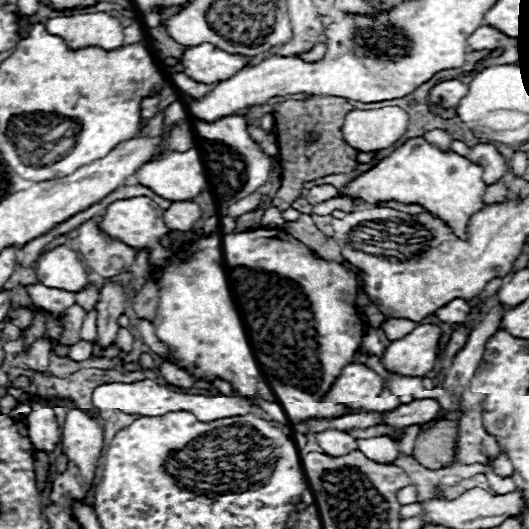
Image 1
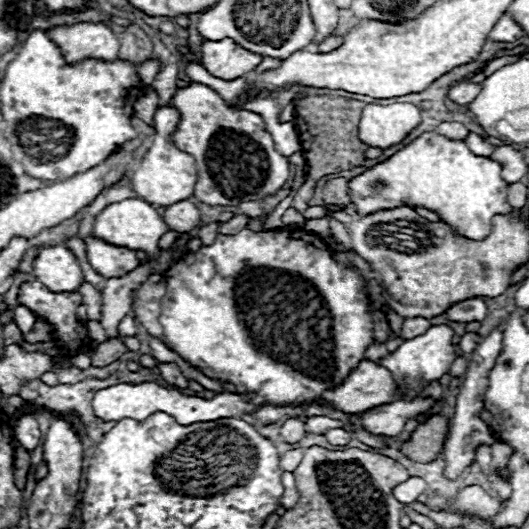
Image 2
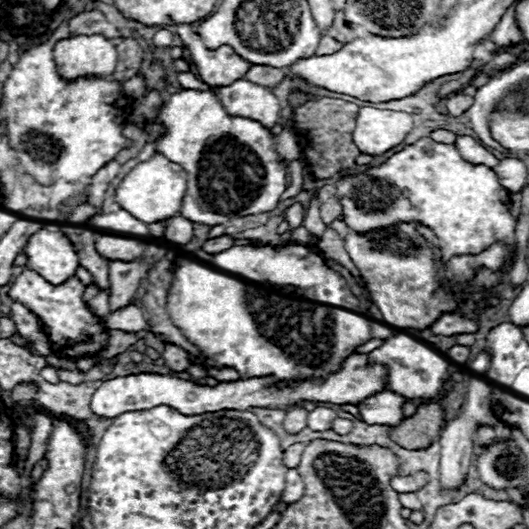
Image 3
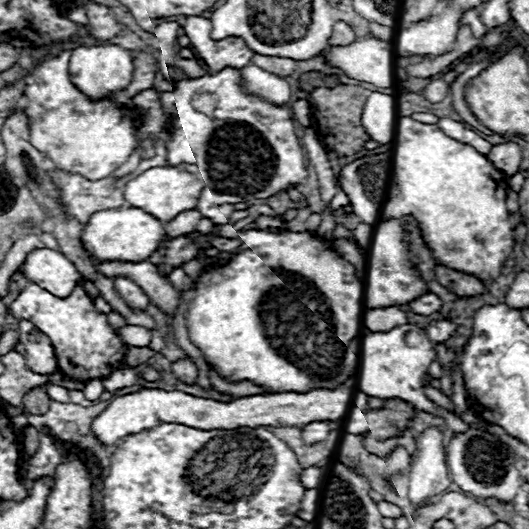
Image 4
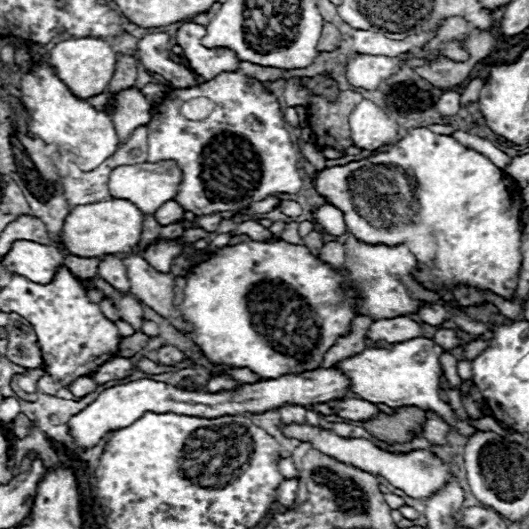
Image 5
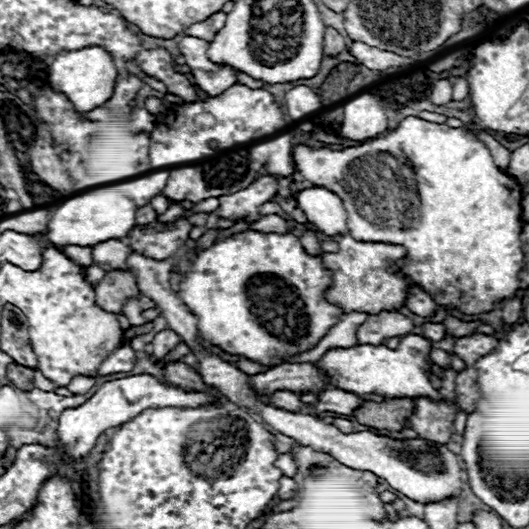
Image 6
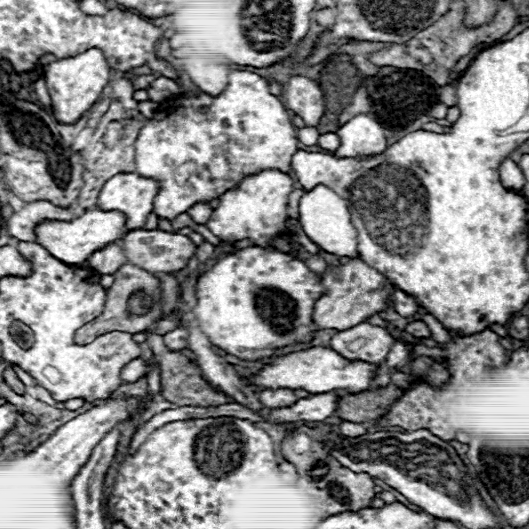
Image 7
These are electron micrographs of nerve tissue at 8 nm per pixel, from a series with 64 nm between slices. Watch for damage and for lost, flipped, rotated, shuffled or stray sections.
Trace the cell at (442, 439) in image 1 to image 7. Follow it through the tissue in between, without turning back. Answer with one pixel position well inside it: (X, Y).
(365, 407)

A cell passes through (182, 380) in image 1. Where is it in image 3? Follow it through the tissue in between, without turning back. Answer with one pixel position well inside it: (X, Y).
(176, 358)

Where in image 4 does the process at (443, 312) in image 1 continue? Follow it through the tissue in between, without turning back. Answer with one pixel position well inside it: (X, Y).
(427, 305)

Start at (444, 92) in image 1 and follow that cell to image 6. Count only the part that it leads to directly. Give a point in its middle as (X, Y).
(442, 94)

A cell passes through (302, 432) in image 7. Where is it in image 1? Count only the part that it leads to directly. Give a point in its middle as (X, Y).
(346, 515)

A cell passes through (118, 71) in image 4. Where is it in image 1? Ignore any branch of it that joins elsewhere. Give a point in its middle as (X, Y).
(80, 32)

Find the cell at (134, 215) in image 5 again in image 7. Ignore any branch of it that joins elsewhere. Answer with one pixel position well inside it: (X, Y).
(72, 242)

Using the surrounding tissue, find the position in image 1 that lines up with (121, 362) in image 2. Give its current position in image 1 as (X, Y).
(119, 359)

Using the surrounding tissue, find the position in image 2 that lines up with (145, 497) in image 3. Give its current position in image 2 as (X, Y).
(142, 504)

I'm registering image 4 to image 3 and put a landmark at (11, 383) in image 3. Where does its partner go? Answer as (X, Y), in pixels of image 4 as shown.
(20, 399)

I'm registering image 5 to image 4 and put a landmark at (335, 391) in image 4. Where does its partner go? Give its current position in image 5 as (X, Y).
(315, 380)

